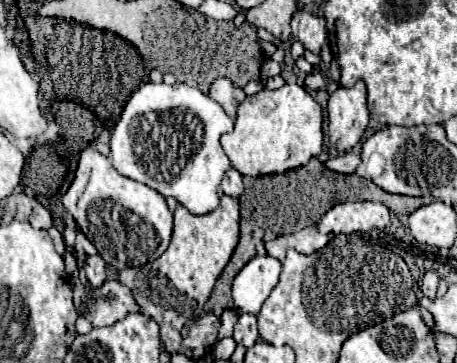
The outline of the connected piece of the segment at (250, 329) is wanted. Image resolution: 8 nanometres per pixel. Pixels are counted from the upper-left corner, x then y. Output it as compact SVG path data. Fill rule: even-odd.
M242 313L238 317L238 323L234 327L234 341L244 345L244 347L252 347L258 339L258 329L256 329L256 315L250 313Z

